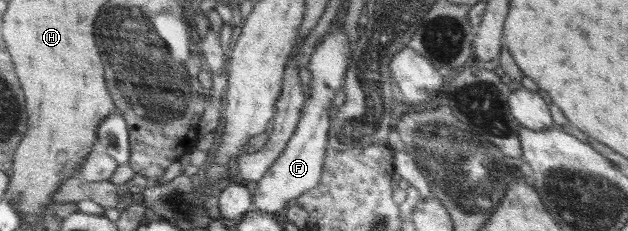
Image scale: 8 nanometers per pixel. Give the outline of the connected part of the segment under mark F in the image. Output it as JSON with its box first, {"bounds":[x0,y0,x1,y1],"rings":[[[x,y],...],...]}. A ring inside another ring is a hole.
{"bounds":[252,29,351,214],"rings":[[[336,29],[325,37],[312,53],[310,62],[305,65],[312,76],[309,84],[311,93],[302,108],[302,115],[286,148],[269,167],[264,177],[253,184],[252,209],[275,214],[291,205],[294,198],[300,197],[318,185],[323,172],[329,123],[333,113],[332,100],[345,83],[345,74],[351,59],[351,46],[344,29]]]}

